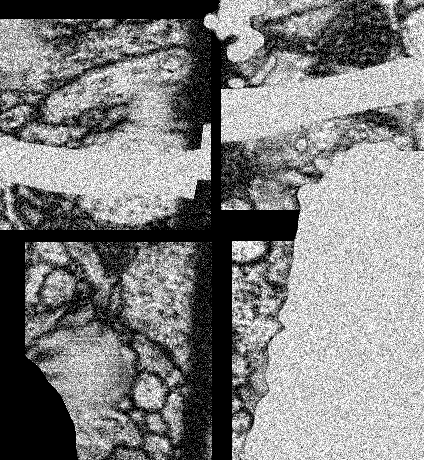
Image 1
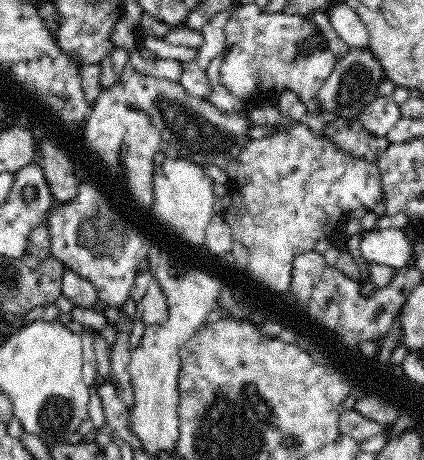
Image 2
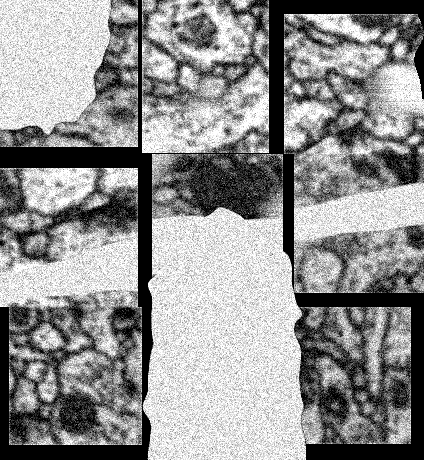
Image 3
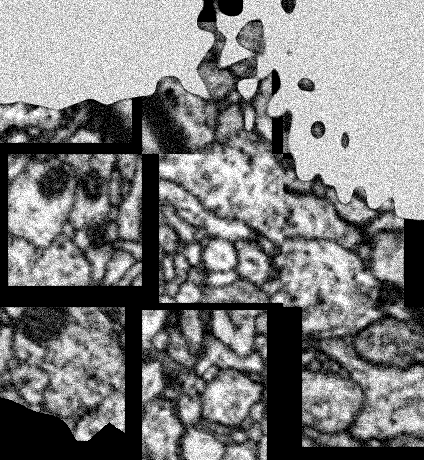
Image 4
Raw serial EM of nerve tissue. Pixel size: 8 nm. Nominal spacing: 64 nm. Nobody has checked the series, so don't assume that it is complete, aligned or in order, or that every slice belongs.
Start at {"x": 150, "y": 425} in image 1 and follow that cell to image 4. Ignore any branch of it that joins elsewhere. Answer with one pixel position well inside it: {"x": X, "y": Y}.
{"x": 190, "y": 295}

